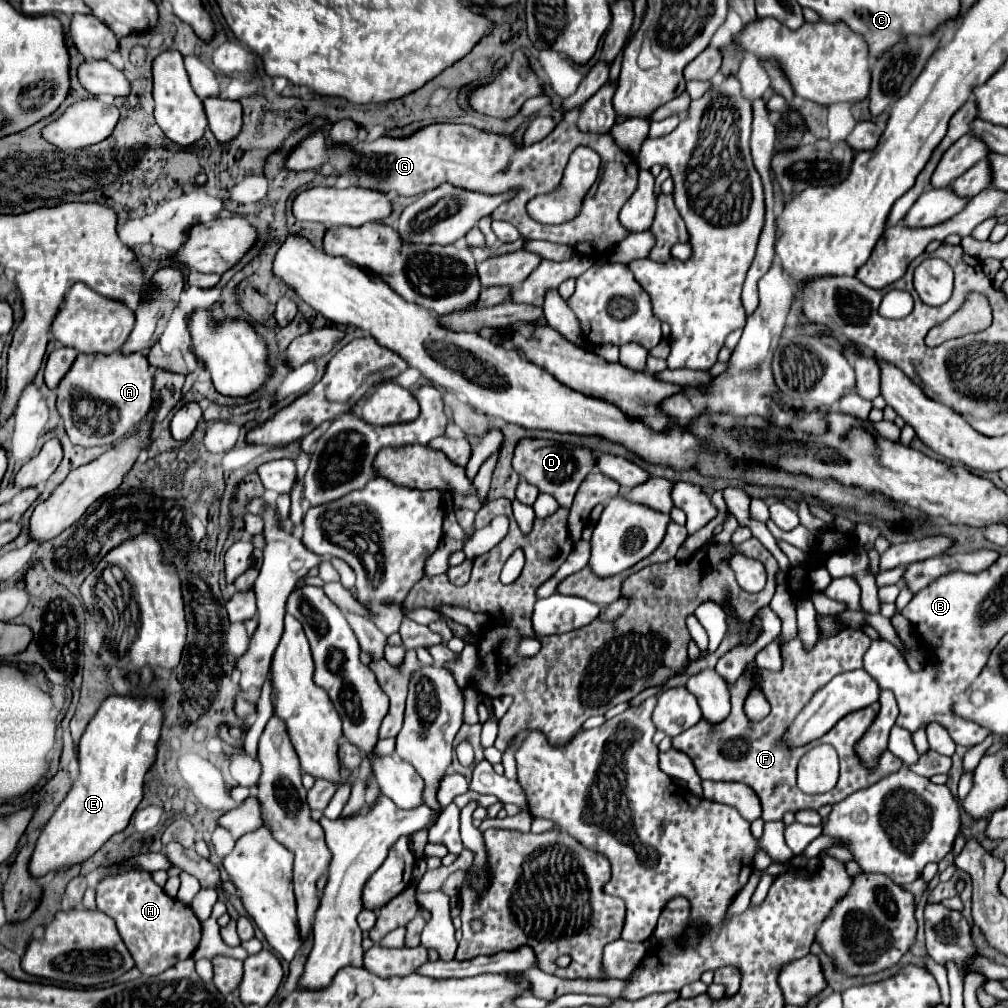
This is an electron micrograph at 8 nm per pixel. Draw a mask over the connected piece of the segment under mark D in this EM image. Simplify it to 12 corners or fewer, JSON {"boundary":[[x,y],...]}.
{"boundary":[[523,438],[513,470],[571,508],[589,448]]}

